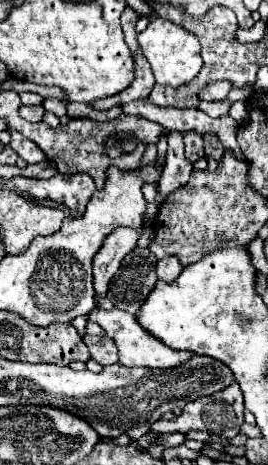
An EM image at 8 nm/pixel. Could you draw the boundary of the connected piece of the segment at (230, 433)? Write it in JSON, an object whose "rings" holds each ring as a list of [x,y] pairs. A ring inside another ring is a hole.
{"rings":[[[234,381],[230,387],[226,387],[226,391],[218,391],[218,395],[208,395],[206,399],[196,399],[194,403],[186,403],[186,407],[182,409],[182,415],[174,417],[172,421],[166,421],[166,419],[154,421],[152,431],[168,435],[176,431],[188,433],[196,429],[196,431],[206,431],[210,435],[218,435],[220,439],[232,439],[238,435],[238,429],[242,423],[244,423],[244,401],[242,401],[242,391]]]}

